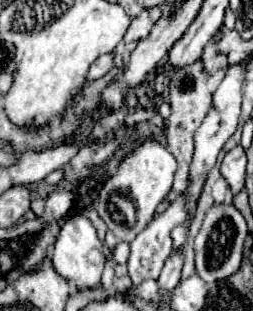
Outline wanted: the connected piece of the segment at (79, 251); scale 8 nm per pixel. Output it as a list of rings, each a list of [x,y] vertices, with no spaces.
[[[75,215],[65,221],[61,227],[61,233],[57,237],[53,255],[53,269],[67,281],[71,281],[77,291],[89,291],[89,289],[99,289],[101,287],[101,275],[105,267],[105,255],[103,255],[103,243],[97,237],[97,231],[93,223],[85,215]]]

